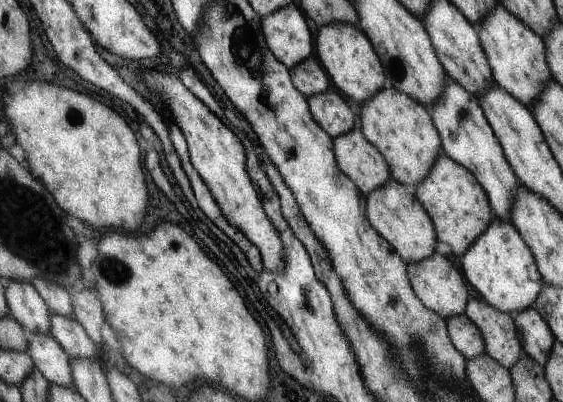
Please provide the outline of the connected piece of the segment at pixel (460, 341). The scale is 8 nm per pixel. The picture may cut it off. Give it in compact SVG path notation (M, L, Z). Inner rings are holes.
M456 314L447 317L447 330L456 349L466 358L472 359L485 353L483 334L479 326L466 314Z

